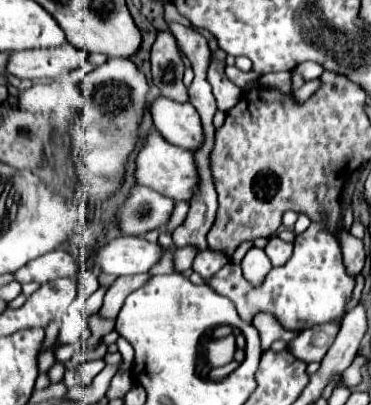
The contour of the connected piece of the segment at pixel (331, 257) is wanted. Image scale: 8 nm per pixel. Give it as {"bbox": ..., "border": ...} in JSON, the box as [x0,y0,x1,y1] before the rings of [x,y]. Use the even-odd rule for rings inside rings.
{"bbox":[208,222,354,330],"border":[[[312,222],[306,232],[296,234],[292,260],[288,260],[284,268],[270,270],[262,286],[252,286],[242,276],[240,266],[234,264],[226,264],[220,272],[216,272],[208,286],[220,296],[232,300],[242,320],[252,322],[256,312],[266,310],[272,312],[288,330],[306,330],[310,326],[336,320],[344,312],[344,306],[352,296],[354,278],[344,272],[342,252],[332,232],[328,232],[322,222]]]}

